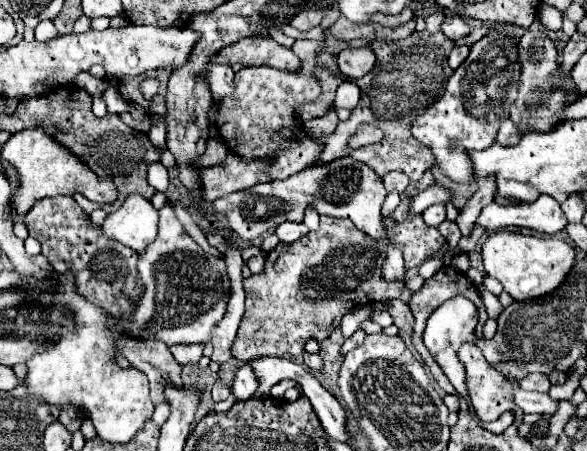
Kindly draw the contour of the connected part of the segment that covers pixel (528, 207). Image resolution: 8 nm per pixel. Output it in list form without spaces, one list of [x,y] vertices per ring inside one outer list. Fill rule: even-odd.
[[[539,196],[535,202],[521,202],[521,204],[497,204],[491,202],[485,206],[475,222],[487,232],[503,230],[509,226],[523,226],[531,230],[539,230],[543,234],[555,234],[563,230],[567,218],[557,200],[551,196]]]

